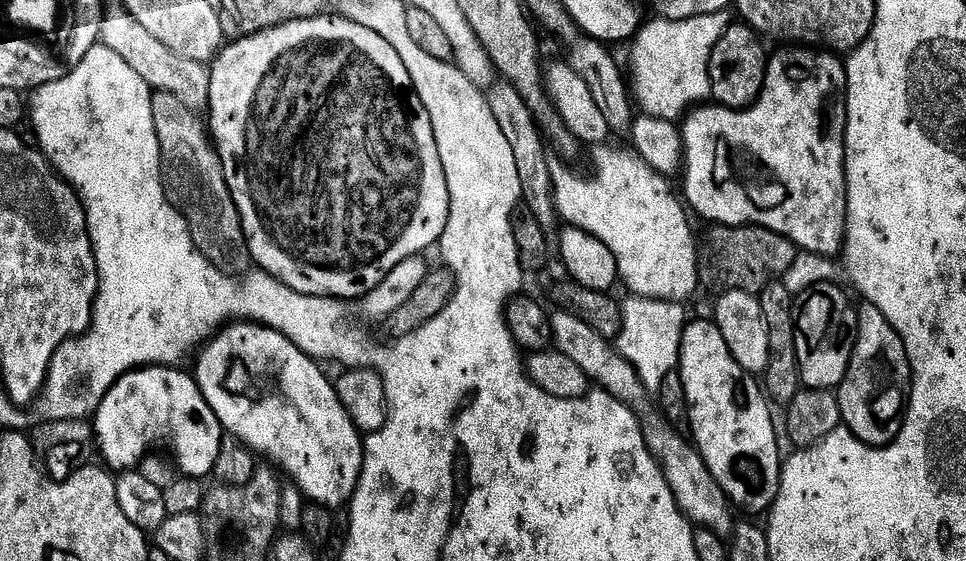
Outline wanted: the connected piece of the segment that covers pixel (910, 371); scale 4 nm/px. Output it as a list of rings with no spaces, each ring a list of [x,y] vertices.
[[[864,310],[860,314],[860,337],[854,350],[852,369],[838,389],[843,423],[864,444],[883,446],[900,439],[904,423],[908,421],[908,405],[912,402],[914,365],[908,357],[904,340],[892,329],[892,324],[881,312]]]

